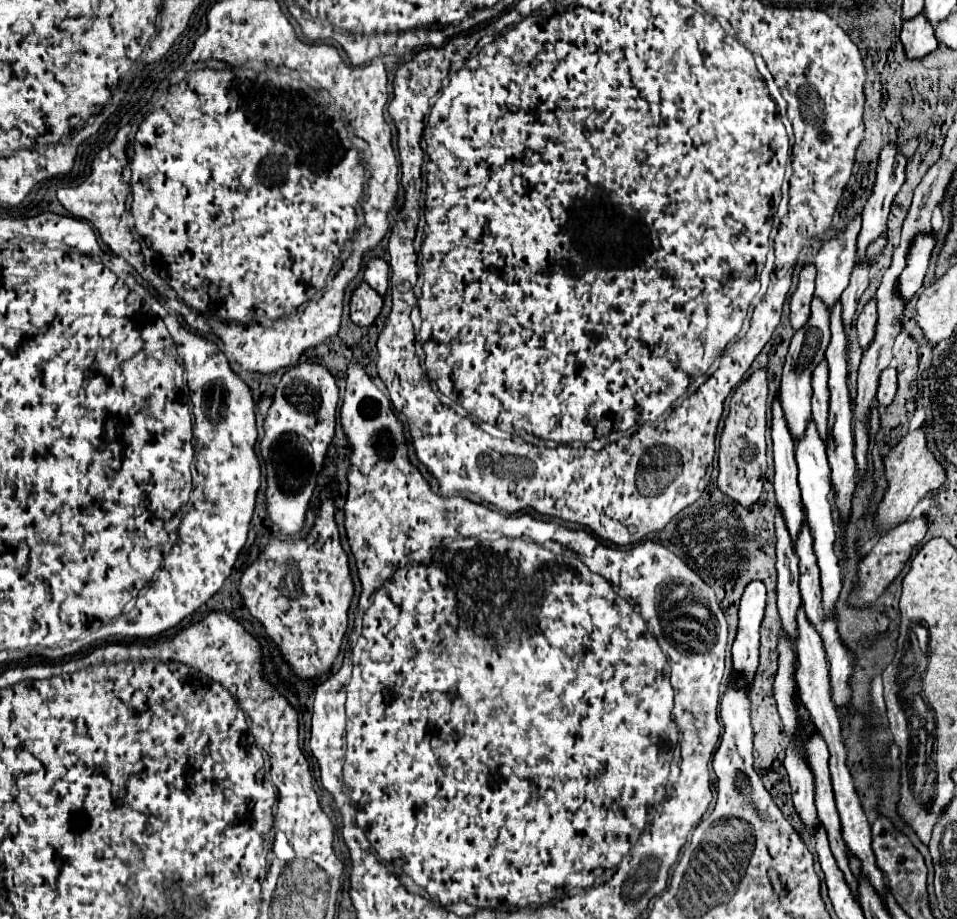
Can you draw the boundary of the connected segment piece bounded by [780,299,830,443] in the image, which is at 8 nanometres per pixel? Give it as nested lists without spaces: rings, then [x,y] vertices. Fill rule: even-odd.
[[[820,299],[812,301],[812,315],[808,319],[808,325],[804,325],[800,331],[794,333],[790,351],[786,355],[784,363],[784,373],[782,373],[782,383],[780,383],[780,405],[784,409],[784,419],[788,421],[788,431],[792,433],[794,443],[804,435],[804,429],[808,427],[808,421],[812,419],[810,415],[810,397],[812,397],[812,369],[820,361],[824,361],[824,353],[828,349],[828,337],[830,337],[830,313],[824,307]]]

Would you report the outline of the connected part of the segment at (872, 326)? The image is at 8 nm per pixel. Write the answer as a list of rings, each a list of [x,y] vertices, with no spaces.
[[[870,301],[864,311],[860,313],[858,321],[856,321],[856,329],[858,329],[858,341],[862,349],[868,349],[870,343],[876,337],[876,321],[878,321],[878,313],[876,313],[876,301]]]

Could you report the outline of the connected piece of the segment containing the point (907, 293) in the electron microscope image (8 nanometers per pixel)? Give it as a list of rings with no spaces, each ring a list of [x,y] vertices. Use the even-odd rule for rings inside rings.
[[[924,231],[924,233],[914,235],[908,255],[906,255],[906,267],[904,267],[902,275],[898,277],[898,285],[896,285],[896,295],[904,303],[908,303],[914,297],[914,293],[922,287],[934,247],[936,247],[934,231],[930,231],[930,233]]]

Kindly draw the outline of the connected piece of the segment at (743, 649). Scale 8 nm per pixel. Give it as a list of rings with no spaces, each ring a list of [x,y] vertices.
[[[752,581],[744,589],[740,611],[738,611],[738,635],[732,645],[732,675],[742,673],[746,683],[752,685],[758,667],[758,647],[760,647],[760,623],[766,607],[766,587],[762,581]]]

